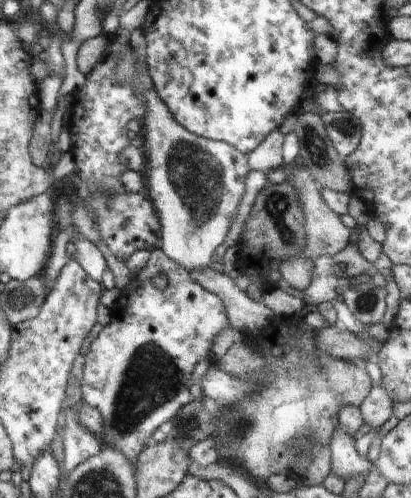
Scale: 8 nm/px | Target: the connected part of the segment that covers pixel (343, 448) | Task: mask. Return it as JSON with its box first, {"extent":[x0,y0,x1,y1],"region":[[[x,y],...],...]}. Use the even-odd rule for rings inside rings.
{"extent":[330,426,373,482],"region":[[[339,426],[333,431],[330,451],[332,456],[332,471],[341,475],[346,482],[351,477],[369,475],[373,464],[361,457],[355,446],[355,439],[346,434]]]}

